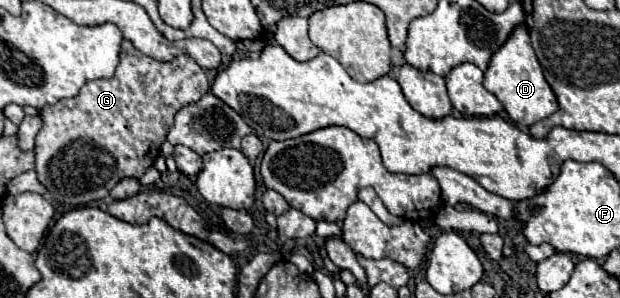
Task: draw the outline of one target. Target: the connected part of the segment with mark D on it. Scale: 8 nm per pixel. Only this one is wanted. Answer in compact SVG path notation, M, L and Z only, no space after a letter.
M518 26L508 42L492 56L490 66L484 72L484 88L492 92L502 102L508 116L522 126L532 126L534 122L558 110L558 100L542 74L542 66L536 60L536 54L530 46L530 36L524 26Z

